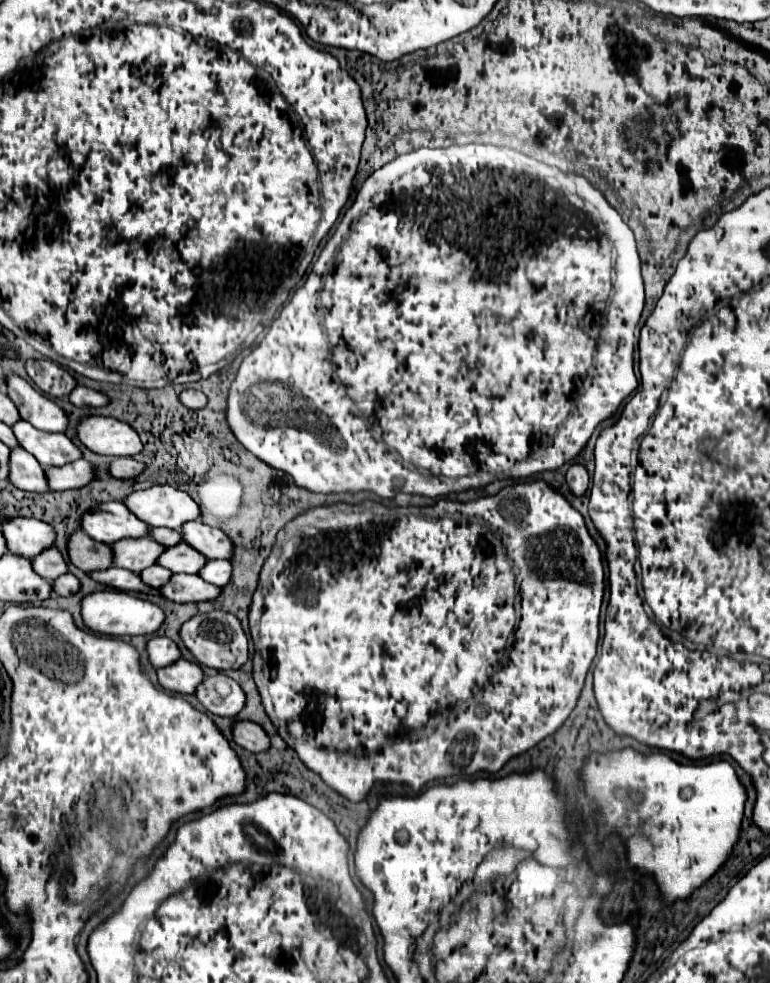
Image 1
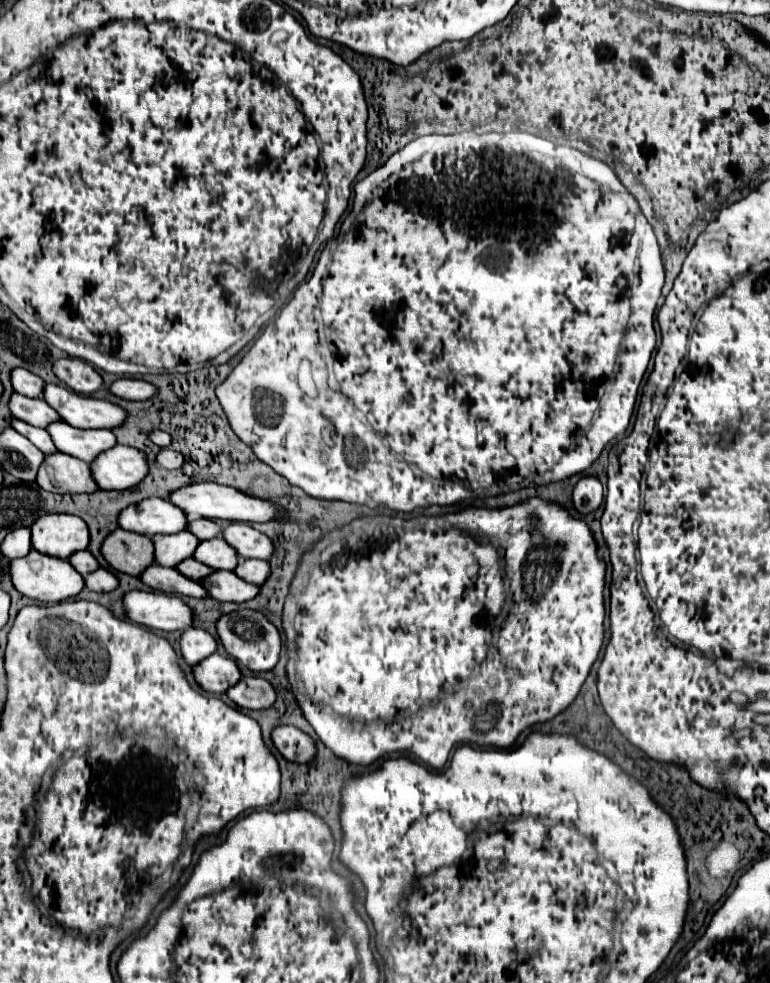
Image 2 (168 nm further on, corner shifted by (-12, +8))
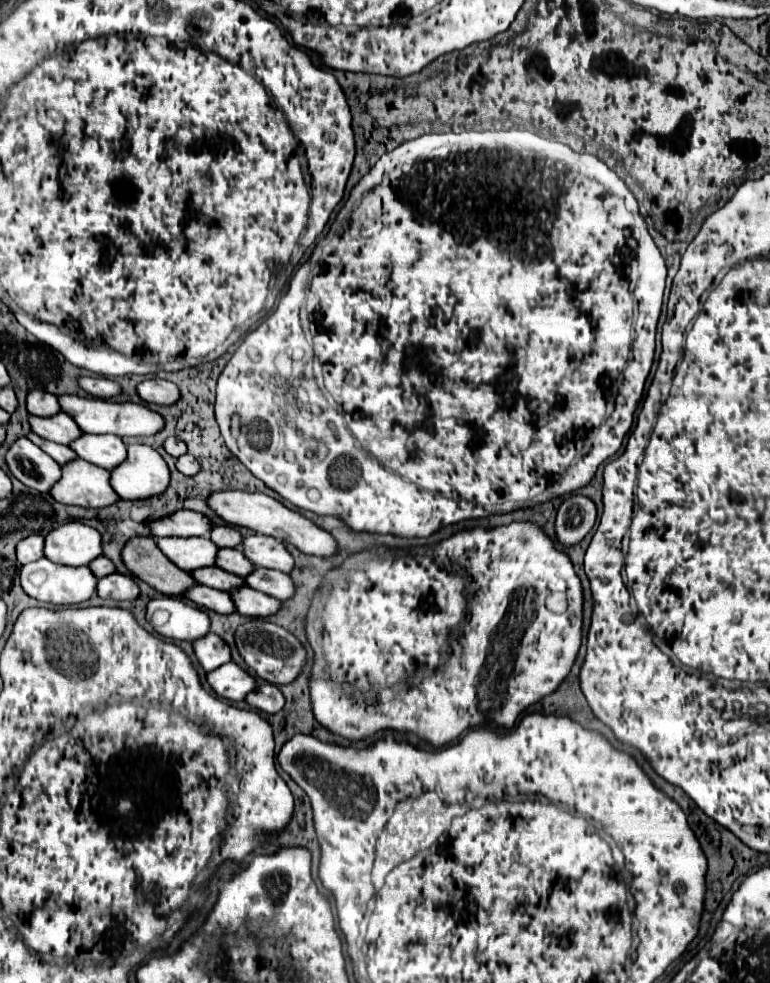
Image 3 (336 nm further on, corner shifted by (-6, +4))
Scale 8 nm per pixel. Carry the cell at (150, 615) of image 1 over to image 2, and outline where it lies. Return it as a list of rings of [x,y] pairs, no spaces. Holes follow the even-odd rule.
[[[128,592],[124,598],[126,614],[132,622],[148,626],[152,630],[184,632],[192,628],[192,610],[190,606],[174,594],[164,592]]]

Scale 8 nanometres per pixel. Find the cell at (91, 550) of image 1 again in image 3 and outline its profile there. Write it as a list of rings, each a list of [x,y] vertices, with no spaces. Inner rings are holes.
[[[136,536],[126,542],[122,548],[122,562],[130,570],[130,574],[138,580],[144,580],[154,590],[180,596],[186,588],[194,584],[190,572],[176,568],[156,546],[154,538]]]

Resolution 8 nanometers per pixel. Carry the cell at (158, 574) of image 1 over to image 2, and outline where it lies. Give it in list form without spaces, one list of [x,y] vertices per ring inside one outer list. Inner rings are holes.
[[[194,558],[180,562],[180,568],[178,568],[178,570],[180,570],[184,576],[188,576],[188,578],[192,578],[192,580],[198,580],[198,582],[204,580],[204,578],[208,578],[208,576],[214,572],[214,568],[202,564],[202,562],[194,560]]]

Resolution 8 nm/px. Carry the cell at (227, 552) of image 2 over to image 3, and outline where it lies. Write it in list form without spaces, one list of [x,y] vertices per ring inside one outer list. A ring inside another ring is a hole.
[[[220,548],[216,566],[222,570],[230,570],[232,574],[238,574],[240,578],[250,574],[254,568],[238,548]]]

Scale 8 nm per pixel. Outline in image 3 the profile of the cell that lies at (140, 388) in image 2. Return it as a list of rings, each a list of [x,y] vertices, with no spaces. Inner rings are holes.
[[[144,380],[136,386],[138,396],[148,404],[174,404],[178,400],[178,388],[176,384],[168,380]]]

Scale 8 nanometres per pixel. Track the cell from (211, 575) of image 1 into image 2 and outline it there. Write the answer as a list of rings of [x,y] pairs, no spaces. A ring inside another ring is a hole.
[[[240,560],[240,566],[234,572],[246,582],[260,586],[270,578],[270,564],[264,560]]]

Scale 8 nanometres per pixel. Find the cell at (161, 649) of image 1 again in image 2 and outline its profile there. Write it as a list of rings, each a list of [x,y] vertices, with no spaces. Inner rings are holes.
[[[188,628],[182,634],[180,640],[182,646],[182,654],[190,664],[200,664],[204,658],[216,654],[218,650],[218,642],[212,634],[208,634],[202,628]]]

